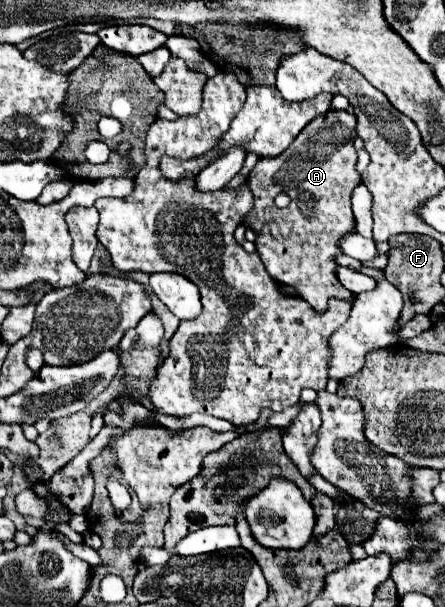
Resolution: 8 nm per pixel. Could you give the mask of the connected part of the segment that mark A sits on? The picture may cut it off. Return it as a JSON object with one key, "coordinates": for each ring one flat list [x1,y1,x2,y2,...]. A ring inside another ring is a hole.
{"coordinates":[[332,110,306,124,286,152,260,158,250,170,248,184,254,194,254,208,244,224,258,232,256,250,270,276,294,288,316,312,324,312,330,298,350,300,350,304,356,298,336,276,336,256,342,254,338,240,356,226,350,200,354,188,362,182,356,172,354,138,356,116,346,110],[280,192,290,196,286,208,274,204,274,196]]}

